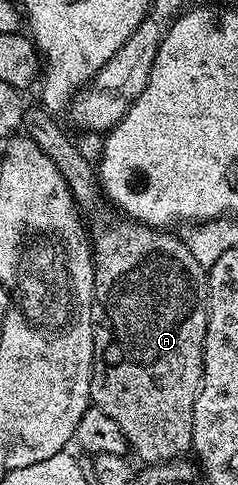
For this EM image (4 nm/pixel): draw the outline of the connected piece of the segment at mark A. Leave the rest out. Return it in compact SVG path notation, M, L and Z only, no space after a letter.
M29 105L23 113L23 121L21 122L24 134L30 139L34 139L39 145L39 149L47 157L51 157L51 161L55 161L55 165L63 173L65 183L69 187L69 192L73 194L73 201L77 204L82 212L85 211L89 215L93 215L93 219L97 222L97 228L91 231L91 250L93 253L93 284L95 285L95 293L93 294L93 372L91 373L91 389L89 390L89 398L92 406L103 409L103 413L107 413L107 417L111 417L111 421L115 421L115 425L119 425L119 429L123 433L123 437L129 442L129 451L137 454L142 464L150 463L168 463L170 459L180 459L193 446L193 414L195 413L195 397L197 391L201 387L201 378L205 372L205 338L207 337L207 321L209 320L209 302L207 301L207 289L209 281L207 278L206 268L199 265L199 261L195 261L195 257L191 257L191 249L185 244L184 238L176 239L169 229L159 227L149 227L145 223L139 223L136 219L128 217L120 217L116 219L112 215L112 210L105 211L107 208L106 200L103 198L103 192L94 164L87 157L83 157L83 153L79 153L79 145L76 138L71 134L68 135L59 124L56 123L54 116L46 111L40 105Z

